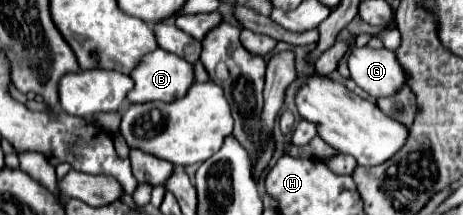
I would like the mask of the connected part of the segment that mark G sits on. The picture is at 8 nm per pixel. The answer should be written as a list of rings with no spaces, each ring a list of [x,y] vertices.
[[[354,47],[346,65],[352,81],[376,99],[394,95],[402,85],[406,85],[406,73],[398,65],[396,55],[384,47]]]

